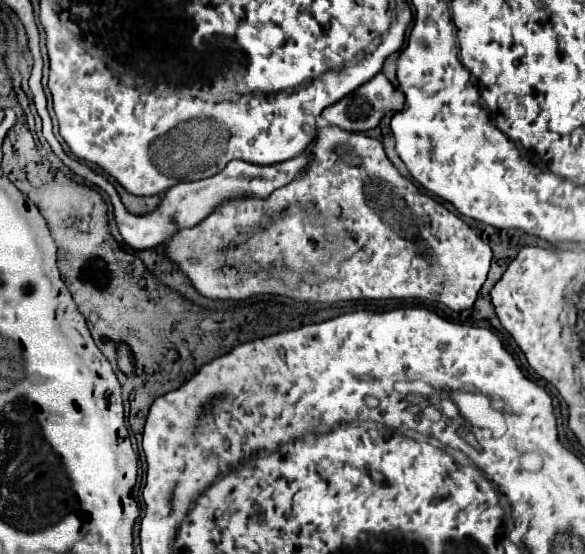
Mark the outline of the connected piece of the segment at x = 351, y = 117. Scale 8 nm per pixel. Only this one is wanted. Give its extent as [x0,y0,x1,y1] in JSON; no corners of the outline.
[322,74,404,132]

